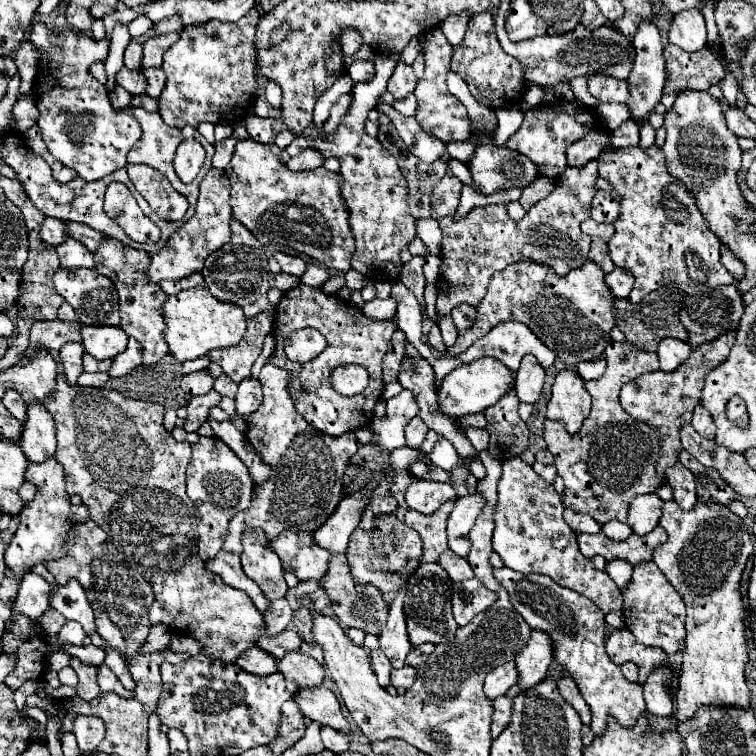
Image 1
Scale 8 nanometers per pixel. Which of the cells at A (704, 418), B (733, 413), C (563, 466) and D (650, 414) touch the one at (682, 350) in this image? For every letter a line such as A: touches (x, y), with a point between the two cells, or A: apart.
A: apart
B: apart
C: touches (658, 360)
D: touches (679, 366)

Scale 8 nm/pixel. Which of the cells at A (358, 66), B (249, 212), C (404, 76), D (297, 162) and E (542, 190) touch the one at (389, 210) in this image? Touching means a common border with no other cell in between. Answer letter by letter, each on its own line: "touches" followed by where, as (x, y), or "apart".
A: touches (372, 77)
B: touches (348, 218)
C: touches (390, 75)
D: touches (318, 150)
E: apart

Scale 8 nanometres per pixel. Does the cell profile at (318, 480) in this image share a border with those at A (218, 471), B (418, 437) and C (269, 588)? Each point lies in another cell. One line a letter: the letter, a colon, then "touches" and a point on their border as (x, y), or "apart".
A: touches (235, 514)
B: apart
C: touches (251, 527)

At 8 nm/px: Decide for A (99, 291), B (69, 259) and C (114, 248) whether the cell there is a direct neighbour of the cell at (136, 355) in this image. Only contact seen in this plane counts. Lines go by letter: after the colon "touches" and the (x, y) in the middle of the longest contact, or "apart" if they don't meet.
A: apart
B: apart
C: touches (140, 344)

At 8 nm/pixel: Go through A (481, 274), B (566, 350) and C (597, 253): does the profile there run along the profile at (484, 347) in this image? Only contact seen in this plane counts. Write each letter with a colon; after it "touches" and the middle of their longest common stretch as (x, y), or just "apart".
A: apart
B: touches (499, 324)
C: apart

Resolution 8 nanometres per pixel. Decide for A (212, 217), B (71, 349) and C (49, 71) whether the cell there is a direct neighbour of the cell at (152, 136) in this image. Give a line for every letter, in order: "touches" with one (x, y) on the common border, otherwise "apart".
A: touches (198, 193)
B: apart
C: touches (140, 133)

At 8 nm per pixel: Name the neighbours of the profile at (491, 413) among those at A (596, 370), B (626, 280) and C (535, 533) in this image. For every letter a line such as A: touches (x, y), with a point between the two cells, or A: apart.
A: apart
B: apart
C: touches (510, 458)

